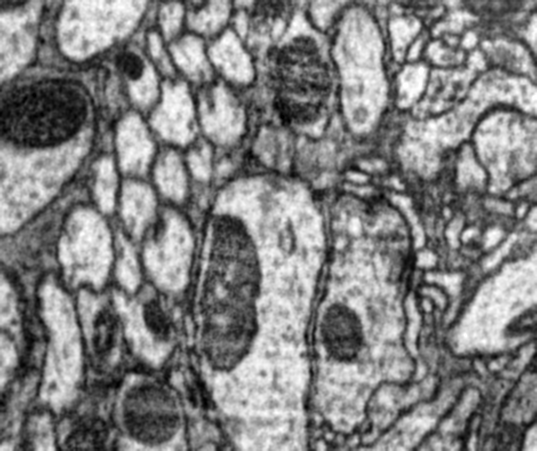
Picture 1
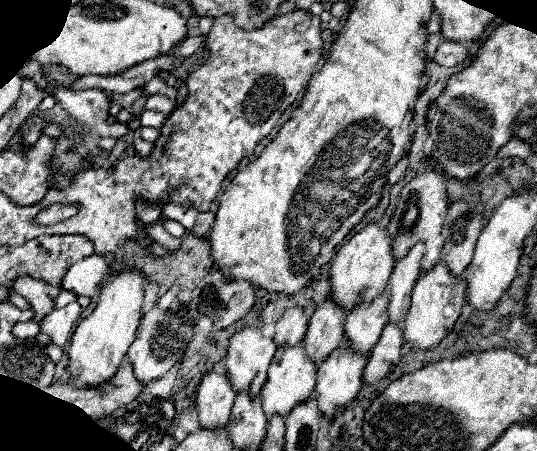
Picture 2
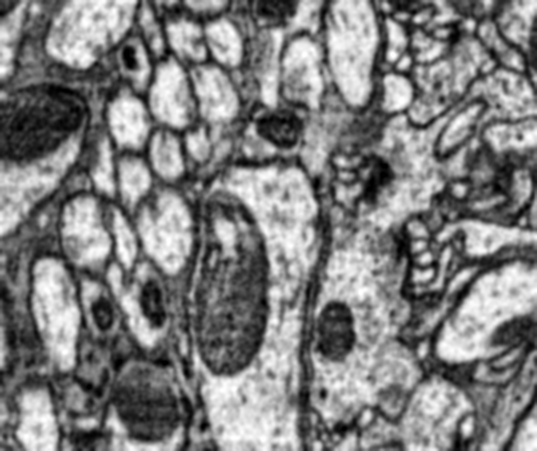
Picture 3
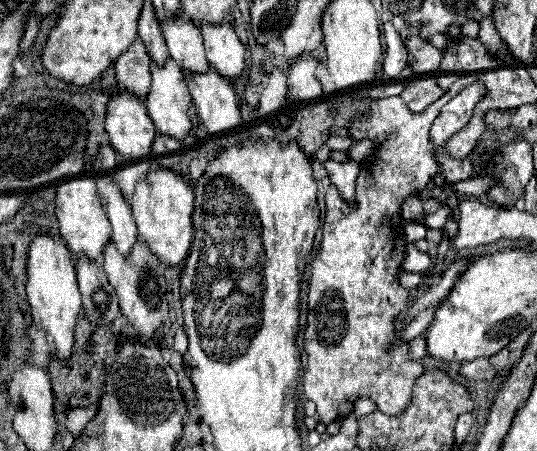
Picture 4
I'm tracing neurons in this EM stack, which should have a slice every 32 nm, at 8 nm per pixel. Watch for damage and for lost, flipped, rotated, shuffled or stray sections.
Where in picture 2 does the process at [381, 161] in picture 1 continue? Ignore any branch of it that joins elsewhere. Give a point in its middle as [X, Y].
[157, 232]

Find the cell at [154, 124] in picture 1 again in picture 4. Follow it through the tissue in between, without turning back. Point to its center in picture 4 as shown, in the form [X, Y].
[173, 109]

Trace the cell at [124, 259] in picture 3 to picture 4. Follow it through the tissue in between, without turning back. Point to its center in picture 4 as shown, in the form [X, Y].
[125, 232]

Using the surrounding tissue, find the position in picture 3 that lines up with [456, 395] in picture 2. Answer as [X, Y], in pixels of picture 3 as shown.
[21, 175]

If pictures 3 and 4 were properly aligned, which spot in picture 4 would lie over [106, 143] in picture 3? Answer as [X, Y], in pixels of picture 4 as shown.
[109, 157]

